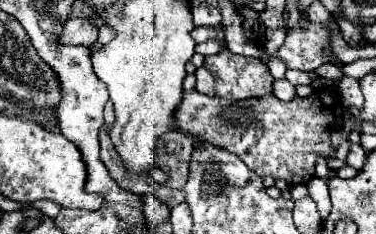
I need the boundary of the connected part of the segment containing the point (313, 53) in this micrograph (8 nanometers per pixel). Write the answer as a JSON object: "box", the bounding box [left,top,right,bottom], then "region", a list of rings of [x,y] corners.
{"box":[275,23,335,71],"region":[[[297,23],[293,29],[287,31],[285,43],[275,53],[287,69],[297,71],[315,71],[325,63],[335,63],[333,47],[331,47],[331,29],[317,23],[307,23],[301,27]]]}

